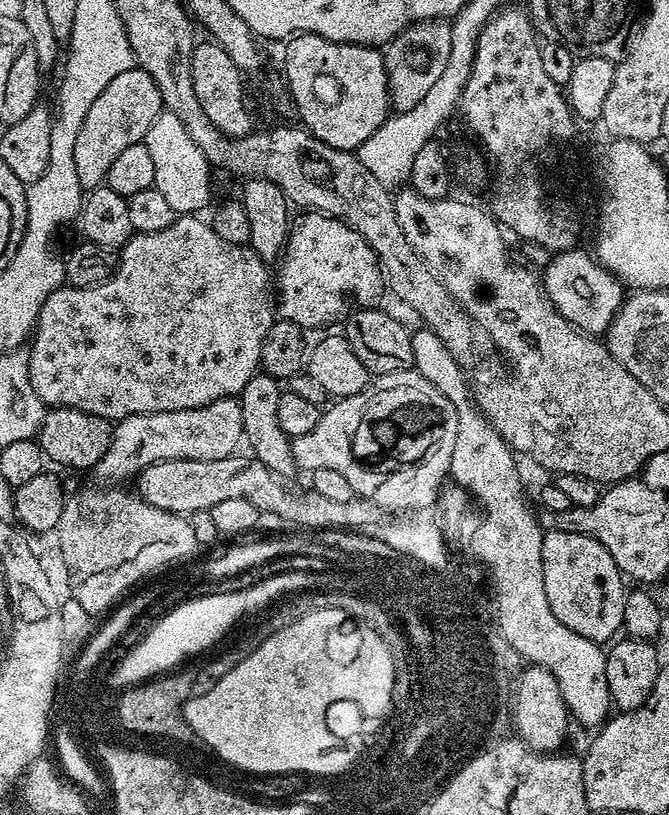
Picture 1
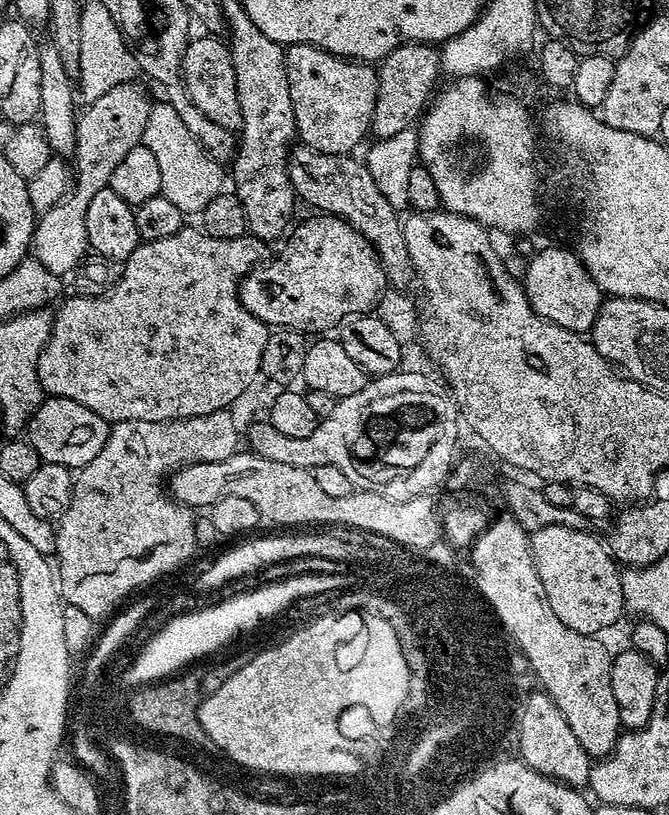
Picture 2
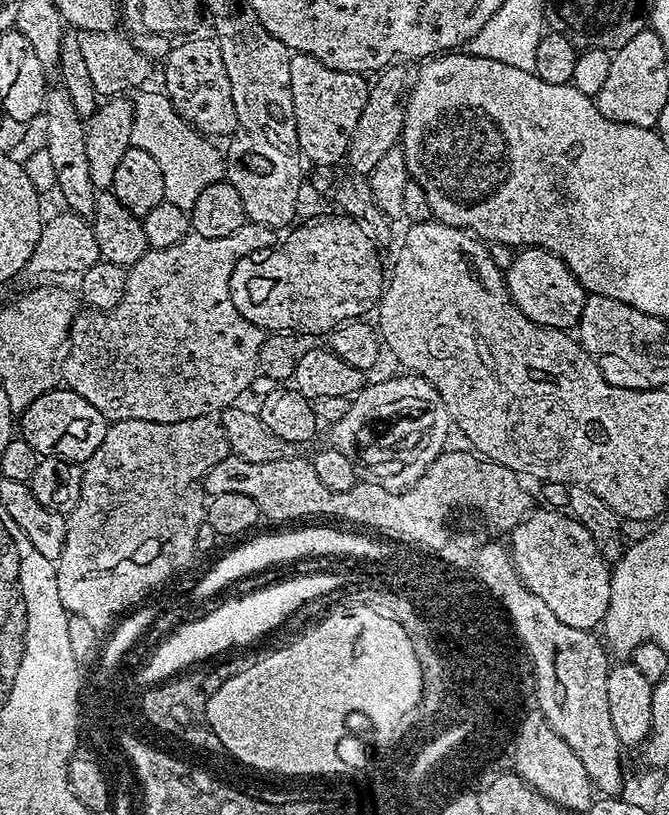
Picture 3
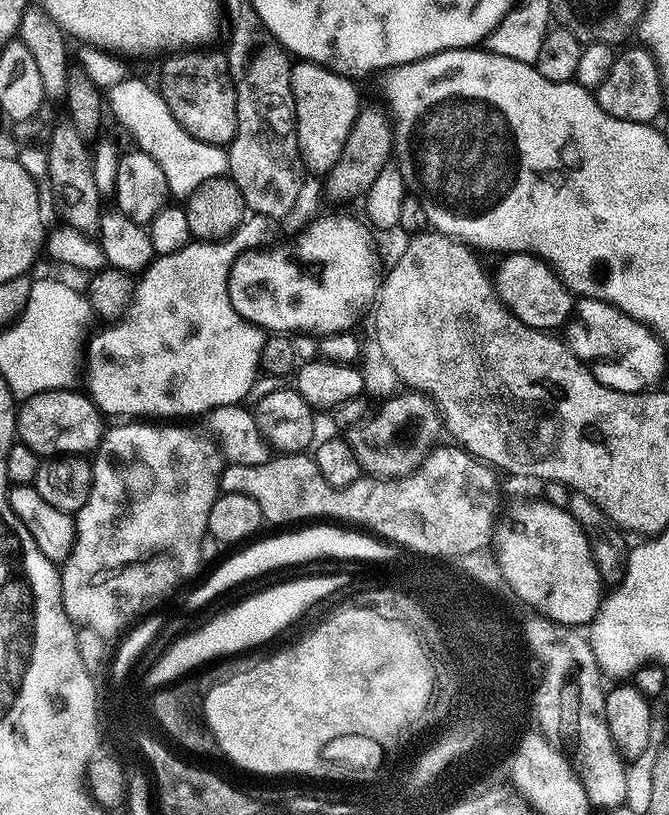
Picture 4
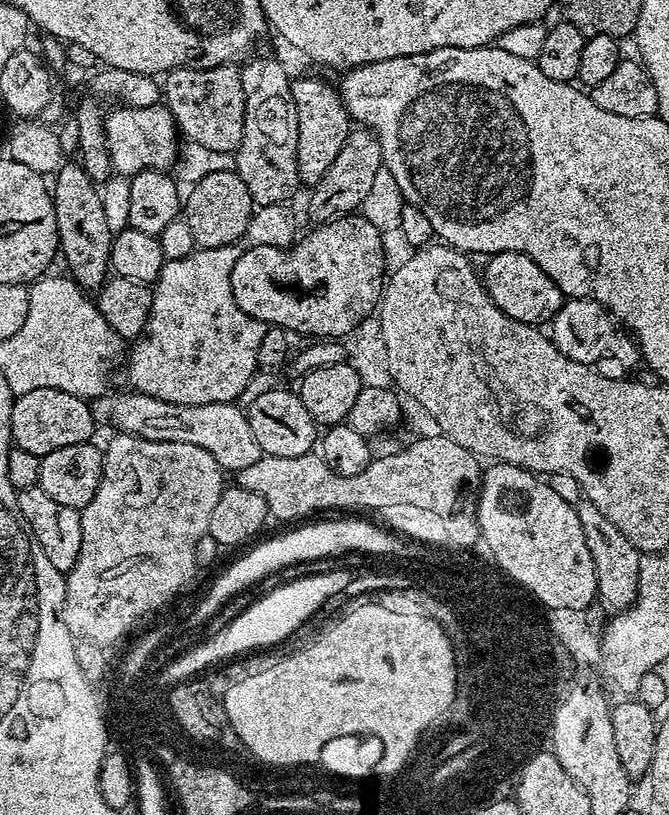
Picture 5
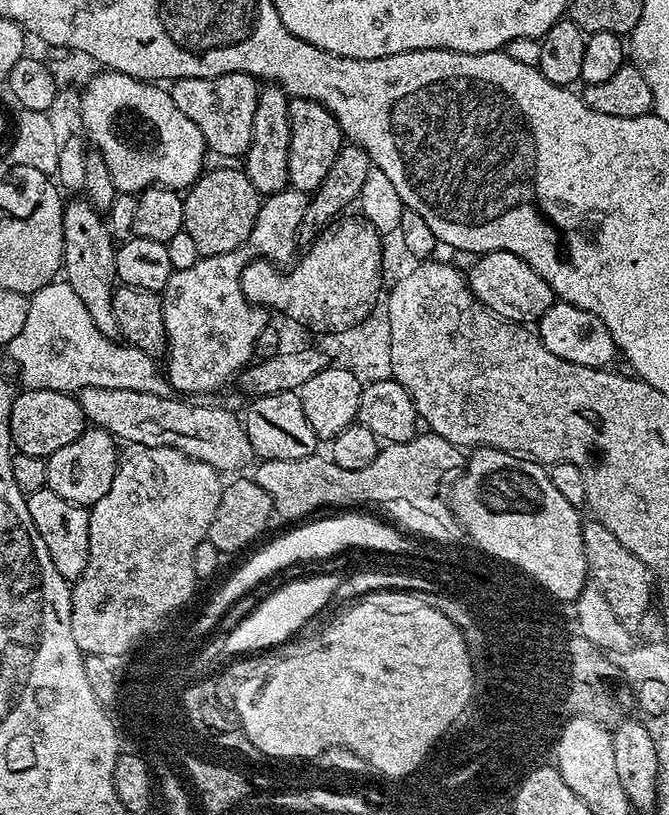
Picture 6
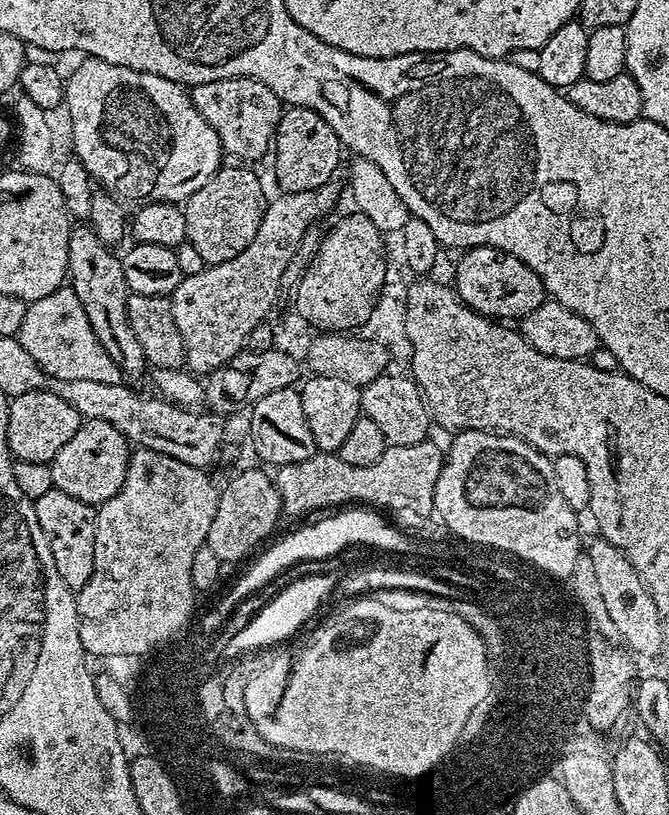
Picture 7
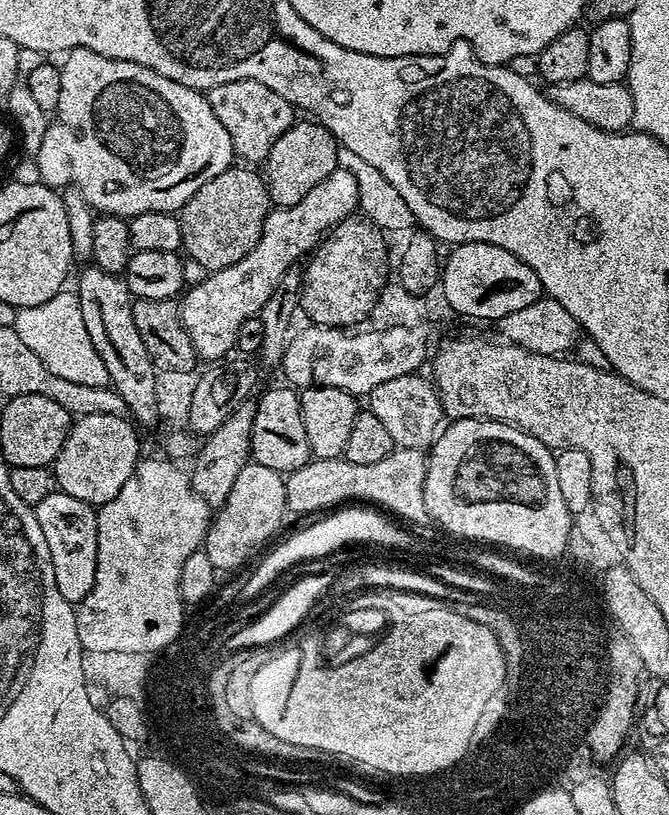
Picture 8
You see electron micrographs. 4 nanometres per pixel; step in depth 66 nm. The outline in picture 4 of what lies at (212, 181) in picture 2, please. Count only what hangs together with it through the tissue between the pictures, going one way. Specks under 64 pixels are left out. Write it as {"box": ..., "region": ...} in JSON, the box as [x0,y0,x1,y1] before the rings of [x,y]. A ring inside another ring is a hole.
{"box":[106,76,229,198],"region":[[[126,76],[122,82],[106,90],[106,106],[109,113],[132,134],[141,151],[150,154],[162,166],[171,195],[186,198],[202,182],[227,175],[229,158],[227,151],[210,142],[200,140],[185,125],[180,124],[169,112],[163,95],[140,78]]]}

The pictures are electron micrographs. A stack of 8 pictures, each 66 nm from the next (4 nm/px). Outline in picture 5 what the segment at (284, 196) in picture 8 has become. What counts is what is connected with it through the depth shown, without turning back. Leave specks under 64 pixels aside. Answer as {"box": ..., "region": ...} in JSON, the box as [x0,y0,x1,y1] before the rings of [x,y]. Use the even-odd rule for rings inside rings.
{"box":[292,76,350,186],"region":[[[304,76],[301,80],[298,78],[292,80],[292,93],[294,94],[294,106],[298,110],[298,174],[300,175],[300,183],[304,186],[315,186],[322,178],[322,174],[326,174],[326,170],[330,170],[330,165],[334,163],[334,158],[342,150],[342,142],[346,142],[348,133],[350,131],[350,117],[346,106],[340,98],[340,93],[335,87],[330,88],[326,83],[320,82],[316,78],[310,76]]]}

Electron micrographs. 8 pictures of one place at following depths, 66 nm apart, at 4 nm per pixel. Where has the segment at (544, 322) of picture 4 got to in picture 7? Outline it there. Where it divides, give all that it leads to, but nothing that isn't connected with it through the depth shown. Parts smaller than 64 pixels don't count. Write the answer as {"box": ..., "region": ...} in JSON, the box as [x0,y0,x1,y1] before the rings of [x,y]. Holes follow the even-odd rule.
{"box":[456,248,546,322],"region":[[[469,248],[456,264],[456,295],[479,316],[495,318],[500,322],[519,322],[530,310],[538,310],[546,299],[542,278],[526,266],[514,254],[506,254],[497,248]]]}

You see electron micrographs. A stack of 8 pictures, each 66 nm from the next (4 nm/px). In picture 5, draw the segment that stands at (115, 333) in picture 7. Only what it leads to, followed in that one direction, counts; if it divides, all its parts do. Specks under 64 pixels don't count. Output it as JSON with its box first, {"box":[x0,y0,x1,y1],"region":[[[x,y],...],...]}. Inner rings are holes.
{"box":[50,162,114,290],"region":[[[79,162],[62,163],[54,173],[54,180],[56,185],[53,183],[50,191],[54,202],[54,218],[58,222],[62,260],[64,256],[71,279],[81,288],[98,290],[110,275],[110,250],[114,235],[114,227],[108,221],[108,212],[100,197],[101,189]]]}

